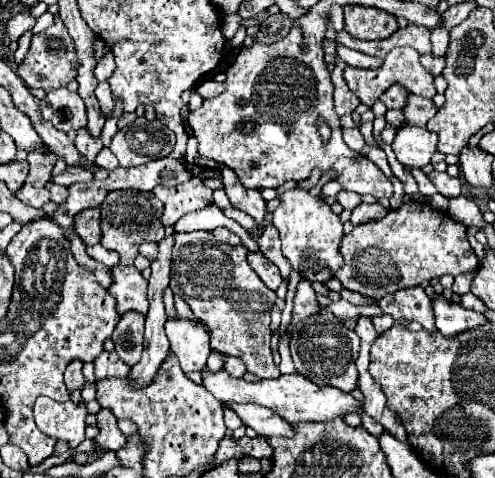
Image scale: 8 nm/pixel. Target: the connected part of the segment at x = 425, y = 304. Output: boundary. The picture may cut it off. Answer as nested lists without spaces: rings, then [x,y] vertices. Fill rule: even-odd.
[[[410,287],[386,295],[378,301],[382,313],[392,315],[396,321],[418,321],[426,331],[434,329],[434,315],[430,315],[430,297],[424,293],[422,287]]]

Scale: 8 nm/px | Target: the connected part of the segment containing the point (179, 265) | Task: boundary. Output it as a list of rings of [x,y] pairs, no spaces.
[[[210,231],[176,233],[172,251],[170,289],[184,297],[196,319],[210,329],[210,349],[238,357],[246,363],[248,372],[261,379],[278,378],[278,365],[272,361],[270,327],[260,321],[250,321],[250,313],[270,313],[276,303],[276,293],[248,265],[248,249],[244,245],[228,245],[216,241]]]

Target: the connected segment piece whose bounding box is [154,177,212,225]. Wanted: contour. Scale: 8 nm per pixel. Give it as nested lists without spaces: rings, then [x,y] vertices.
[[[198,177],[182,183],[182,187],[156,187],[154,195],[164,203],[164,225],[174,225],[182,215],[212,203],[212,189],[204,187],[202,179]]]

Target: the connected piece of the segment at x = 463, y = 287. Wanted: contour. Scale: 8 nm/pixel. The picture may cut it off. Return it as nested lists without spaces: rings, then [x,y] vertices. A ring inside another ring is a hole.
[[[462,273],[462,275],[458,275],[458,277],[456,277],[456,281],[454,281],[454,285],[452,285],[452,291],[454,291],[454,293],[458,293],[458,295],[468,293],[468,291],[470,291],[470,283],[472,283],[474,275],[476,275],[476,273]]]

